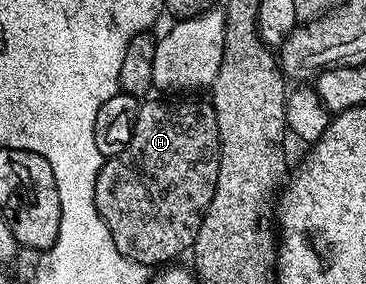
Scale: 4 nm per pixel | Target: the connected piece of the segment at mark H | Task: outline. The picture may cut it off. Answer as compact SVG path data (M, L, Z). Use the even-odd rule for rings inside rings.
M159 97L163 99L150 98L150 103L142 102L137 109L137 120L133 126L131 133L131 141L127 141L127 149L123 149L123 153L108 156L102 162L99 169L99 177L95 181L95 205L97 212L101 214L101 219L107 225L107 229L111 233L111 237L115 241L115 249L119 249L119 253L123 253L131 261L136 263L144 263L146 267L156 268L156 263L160 265L169 265L177 259L181 254L188 252L192 248L195 237L199 233L199 225L201 218L205 216L207 205L211 205L211 197L215 193L215 185L219 181L219 157L221 150L219 149L219 125L215 121L215 109L212 102L192 103L189 97Z

